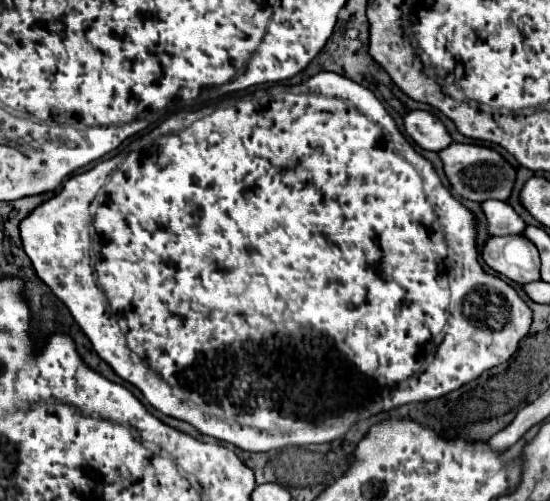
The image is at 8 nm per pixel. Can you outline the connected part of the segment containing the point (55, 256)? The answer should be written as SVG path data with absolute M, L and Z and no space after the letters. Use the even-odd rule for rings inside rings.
M319 72L297 88L275 84L265 90L251 90L249 94L239 96L233 106L219 106L191 126L179 126L181 116L173 114L167 122L143 134L113 158L101 160L91 170L71 176L59 194L21 220L23 248L31 258L37 276L69 308L95 352L117 376L137 386L145 400L161 414L189 422L201 434L235 444L247 452L309 448L329 454L329 446L349 438L355 432L355 424L356 428L359 426L359 420L367 420L409 402L435 400L459 390L463 384L479 378L485 370L507 362L521 338L529 332L533 310L509 282L495 274L487 274L479 264L475 214L443 186L435 166L415 152L411 142L399 132L391 114L369 88L337 72ZM93 198L99 198L99 206L91 224L89 204Z

